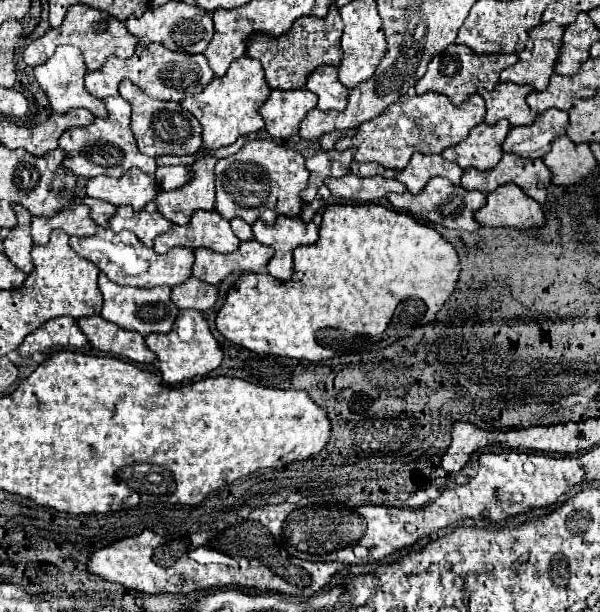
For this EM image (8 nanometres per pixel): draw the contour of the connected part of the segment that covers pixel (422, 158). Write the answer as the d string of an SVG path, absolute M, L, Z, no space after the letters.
M415 153L409 161L409 165L405 169L401 169L397 173L397 179L413 193L417 195L425 183L431 177L447 177L453 185L459 185L463 169L457 163L445 161L441 155L423 155L423 153Z

